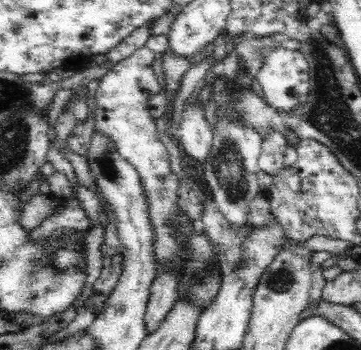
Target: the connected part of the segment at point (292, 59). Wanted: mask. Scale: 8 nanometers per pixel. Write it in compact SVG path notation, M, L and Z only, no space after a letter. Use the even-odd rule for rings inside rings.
M279 46L265 52L257 80L261 84L267 105L279 112L293 112L295 108L303 107L310 92L309 71L308 62L300 50L289 50Z

